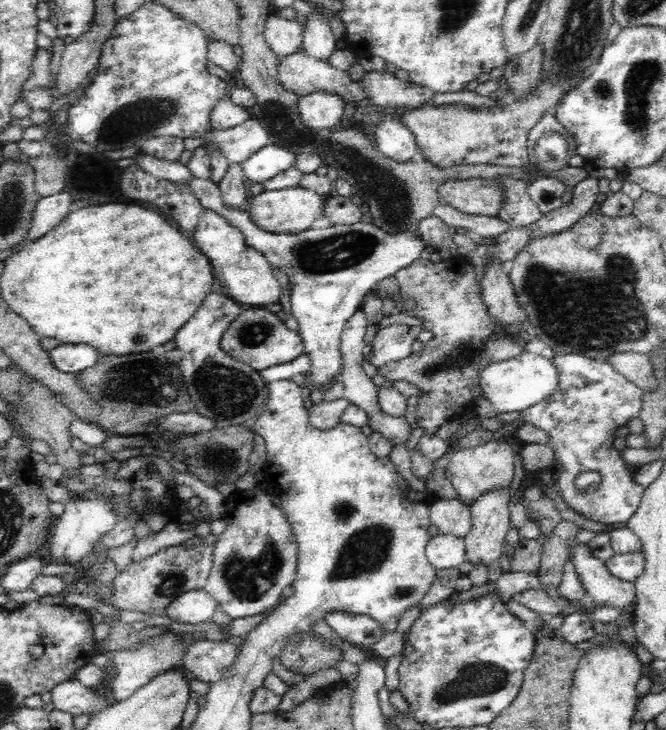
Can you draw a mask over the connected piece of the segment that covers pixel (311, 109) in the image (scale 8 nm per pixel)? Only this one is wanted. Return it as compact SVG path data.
M312 91L301 95L298 110L302 123L308 129L330 130L339 127L345 104L340 93Z

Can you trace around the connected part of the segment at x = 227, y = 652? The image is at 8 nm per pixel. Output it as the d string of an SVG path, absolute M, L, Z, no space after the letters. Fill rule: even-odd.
M204 638L187 648L180 666L196 679L216 682L236 658L237 648L233 643Z

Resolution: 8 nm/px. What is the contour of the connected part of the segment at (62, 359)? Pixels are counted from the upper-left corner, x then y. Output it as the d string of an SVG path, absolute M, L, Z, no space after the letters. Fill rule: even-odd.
M72 344L59 345L50 350L50 361L58 371L77 375L88 369L101 356L92 350L92 346L74 346Z

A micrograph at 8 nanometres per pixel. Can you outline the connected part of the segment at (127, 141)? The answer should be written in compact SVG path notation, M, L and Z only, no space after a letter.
M149 1L140 7L136 12L120 18L116 21L116 26L112 30L111 37L104 43L102 52L100 54L98 66L95 69L95 75L92 78L90 85L81 92L81 94L74 100L72 108L68 110L68 133L73 141L88 142L100 151L105 150L120 150L121 148L128 148L135 146L140 148L141 144L150 138L158 138L162 136L174 136L180 139L184 138L198 138L202 137L210 127L210 113L218 99L227 90L228 81L212 76L208 70L208 41L209 38L204 34L204 31L196 26L193 22L180 18L174 14L168 7L162 6L156 2Z

